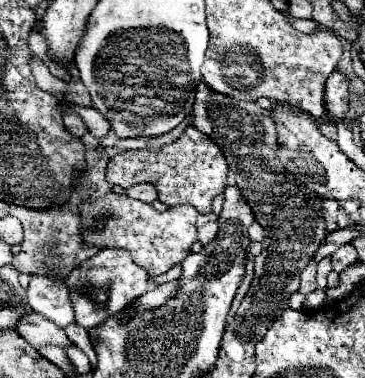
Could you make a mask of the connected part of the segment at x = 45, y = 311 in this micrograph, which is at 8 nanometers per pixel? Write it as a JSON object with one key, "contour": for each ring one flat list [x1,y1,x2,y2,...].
{"contour":[[31,276,27,298,35,312,47,316,57,326,65,328,75,322,69,288,63,282,53,282,45,276]]}

